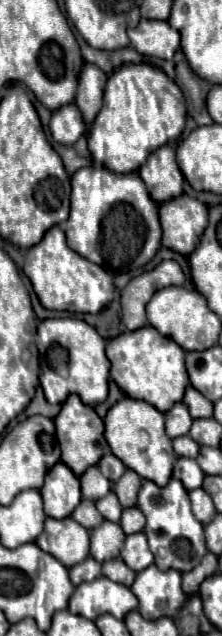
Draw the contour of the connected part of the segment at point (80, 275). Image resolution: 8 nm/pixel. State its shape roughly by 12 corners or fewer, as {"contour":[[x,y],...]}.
{"contour":[[59,226],[23,272],[47,310],[97,314],[113,274],[71,250]]}

